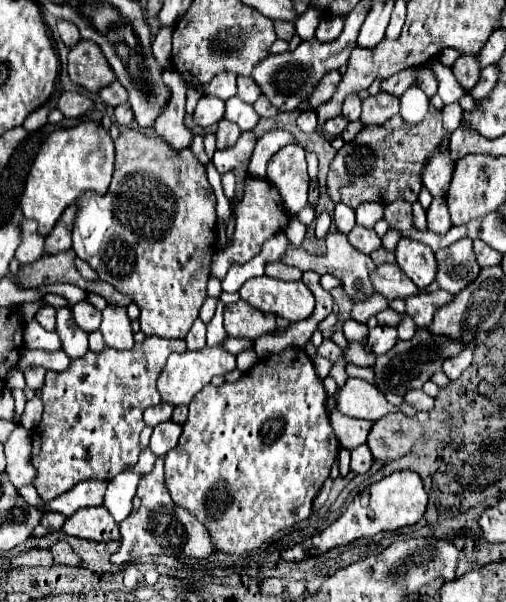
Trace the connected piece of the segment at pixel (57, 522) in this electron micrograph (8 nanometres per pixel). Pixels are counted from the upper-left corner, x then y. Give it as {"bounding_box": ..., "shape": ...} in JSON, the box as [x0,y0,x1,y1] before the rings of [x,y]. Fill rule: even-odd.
{"bounding_box":[35,513,65,537],"shape":[[[45,513],[43,515],[43,521],[35,527],[35,537],[43,537],[43,535],[47,535],[47,533],[53,533],[53,531],[59,531],[61,527],[63,527],[63,523],[65,523],[65,515],[63,513]]]}

